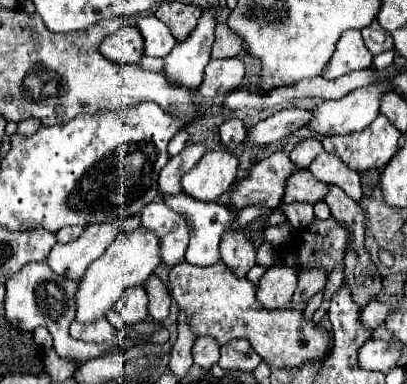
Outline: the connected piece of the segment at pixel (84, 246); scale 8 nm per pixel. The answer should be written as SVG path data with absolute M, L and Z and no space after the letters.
M118 221L88 225L76 241L66 243L62 247L58 247L56 243L52 247L52 251L46 257L48 267L60 277L78 281L78 277L82 277L82 273L86 271L86 265L98 259L106 251L106 247L114 241L114 237L118 235L118 229L120 229Z

